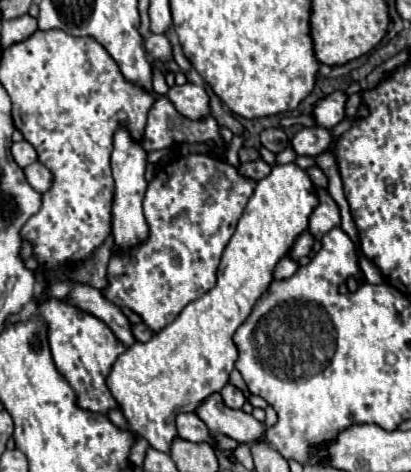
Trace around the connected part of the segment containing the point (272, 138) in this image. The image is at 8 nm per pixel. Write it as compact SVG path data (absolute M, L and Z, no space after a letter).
M265 129L261 133L261 145L277 155L283 149L287 149L291 145L291 141L283 129Z

